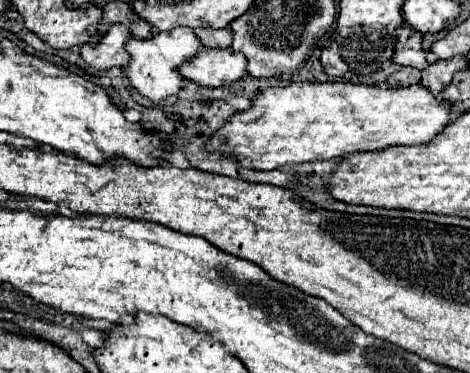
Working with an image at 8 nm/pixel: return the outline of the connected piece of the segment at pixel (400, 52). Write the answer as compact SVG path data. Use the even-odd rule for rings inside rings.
M399 27L397 29L397 41L395 41L395 53L393 53L393 63L403 65L403 67L425 69L427 59L425 59L425 51L421 47L421 35L417 35L415 31L409 31L409 27Z

